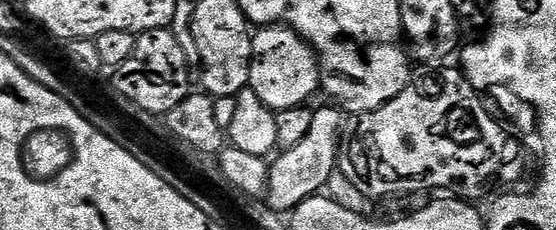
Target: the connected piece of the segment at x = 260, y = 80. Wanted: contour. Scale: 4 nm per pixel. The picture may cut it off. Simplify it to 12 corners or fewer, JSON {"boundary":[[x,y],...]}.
{"boundary":[[283,25],[252,36],[251,89],[278,112],[320,86],[311,45]]}

